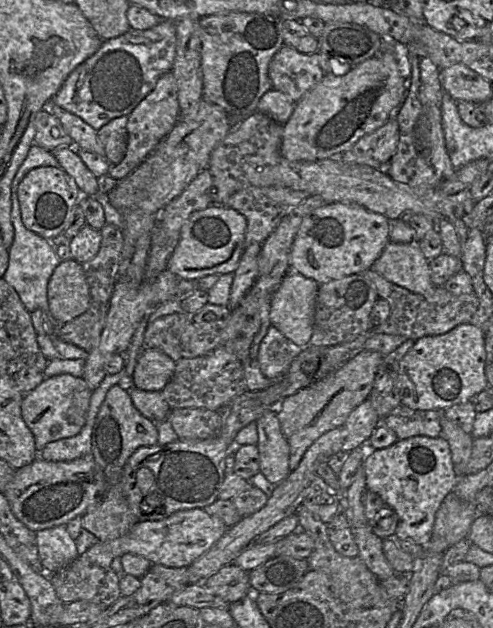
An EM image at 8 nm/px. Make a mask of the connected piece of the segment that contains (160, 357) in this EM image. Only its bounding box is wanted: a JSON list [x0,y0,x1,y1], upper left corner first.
[129,349,176,391]

